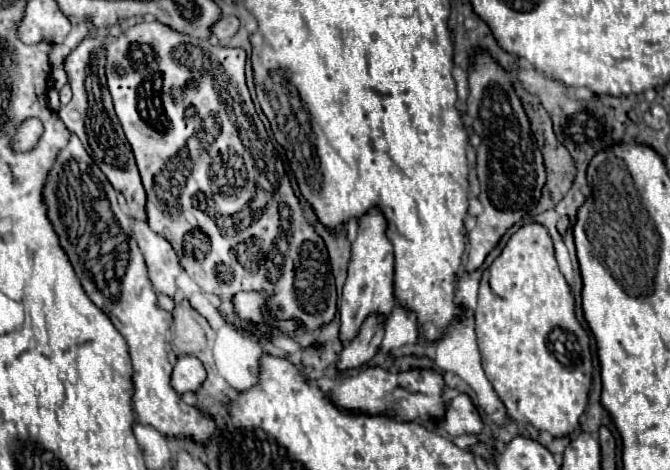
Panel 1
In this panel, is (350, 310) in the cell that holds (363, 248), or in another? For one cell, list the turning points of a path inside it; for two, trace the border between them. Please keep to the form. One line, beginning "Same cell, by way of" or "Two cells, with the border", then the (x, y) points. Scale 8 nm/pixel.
Same cell, by way of (352, 279)

